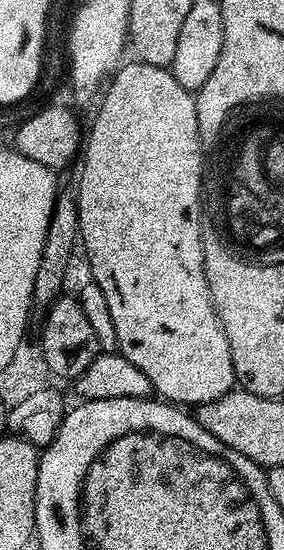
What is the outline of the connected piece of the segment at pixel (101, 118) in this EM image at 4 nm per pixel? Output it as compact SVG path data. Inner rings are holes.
M141 62L123 63L109 77L105 85L106 97L94 116L84 136L84 151L81 153L82 173L78 176L78 235L80 244L86 247L86 260L90 263L93 283L104 290L104 299L108 302L108 310L112 313L112 326L116 326L116 342L118 352L132 362L132 366L144 370L151 389L163 401L174 406L191 404L197 406L207 404L235 387L234 367L232 366L232 350L228 350L228 338L224 338L224 330L216 318L216 310L212 306L212 298L208 294L208 282L204 278L204 254L202 253L202 229L204 220L198 217L202 198L202 140L198 137L196 126L195 93L188 91L170 72L169 68L148 66Z

